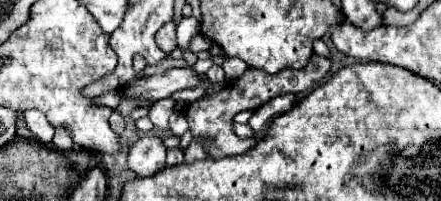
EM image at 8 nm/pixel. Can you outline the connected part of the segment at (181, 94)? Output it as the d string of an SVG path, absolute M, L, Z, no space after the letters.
M204 76L204 79L202 79L202 85L200 87L197 87L196 89L185 89L182 91L177 91L172 95L172 99L175 101L178 100L185 100L187 103L191 103L199 98L201 98L205 92L211 87L212 83L210 80Z

